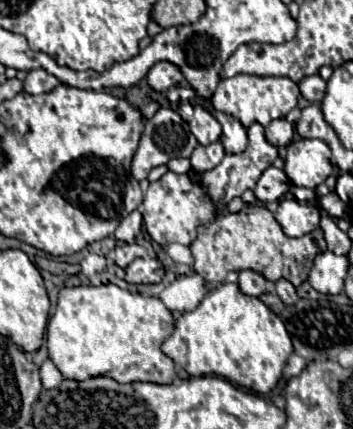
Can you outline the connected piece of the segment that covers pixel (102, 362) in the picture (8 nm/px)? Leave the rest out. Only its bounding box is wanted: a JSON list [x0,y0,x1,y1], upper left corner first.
[46,285,176,385]

